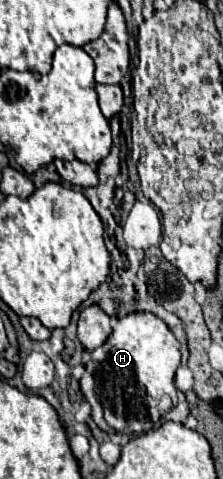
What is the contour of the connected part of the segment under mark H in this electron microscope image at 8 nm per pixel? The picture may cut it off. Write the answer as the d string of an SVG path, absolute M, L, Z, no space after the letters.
M135 312L125 318L119 318L109 340L91 352L91 360L85 366L87 376L93 378L95 382L95 396L103 406L107 424L115 428L117 432L125 432L125 434L151 430L153 424L161 418L159 402L163 394L167 394L173 400L173 406L177 404L177 388L175 388L173 378L175 378L175 370L179 362L181 362L179 342L161 318L157 318L155 314L145 314L145 312Z

